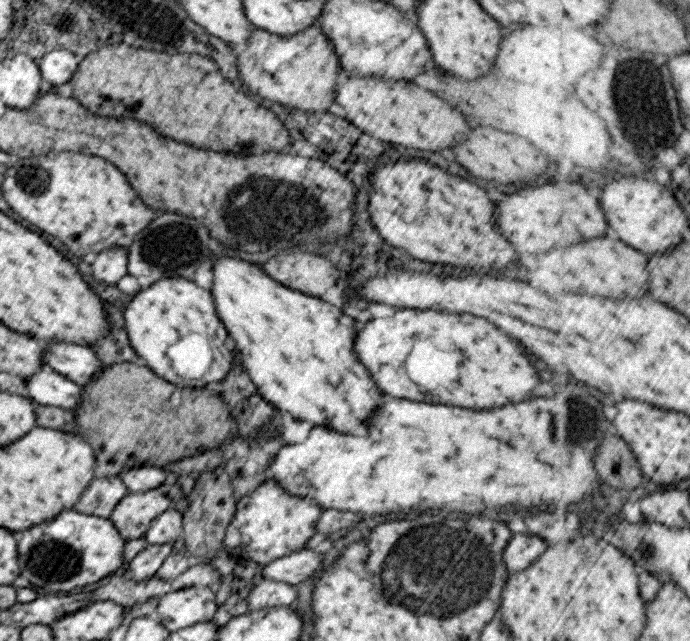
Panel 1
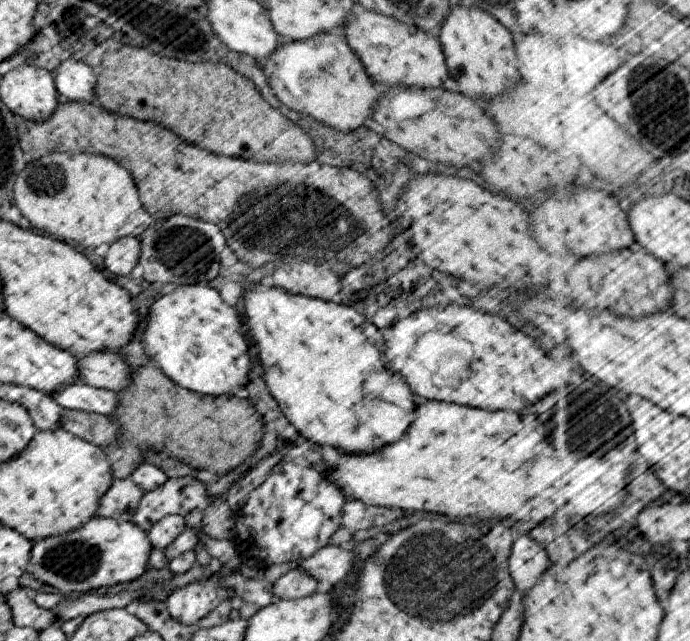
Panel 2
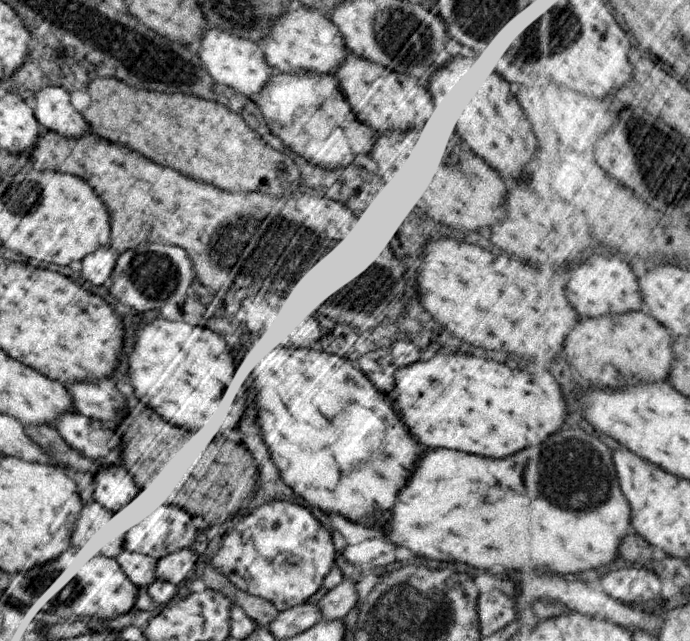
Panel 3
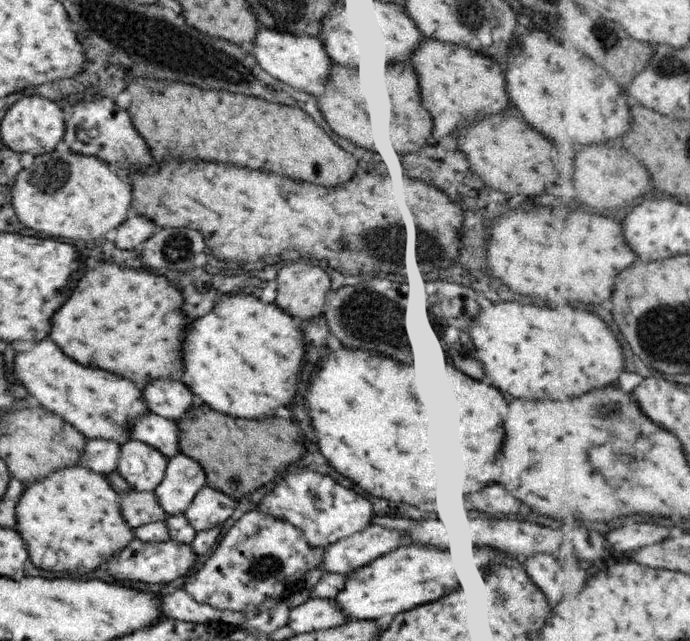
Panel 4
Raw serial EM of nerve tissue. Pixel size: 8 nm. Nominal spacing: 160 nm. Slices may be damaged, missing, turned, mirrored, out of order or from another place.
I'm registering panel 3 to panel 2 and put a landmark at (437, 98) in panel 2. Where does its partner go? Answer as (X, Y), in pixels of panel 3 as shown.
(402, 127)

